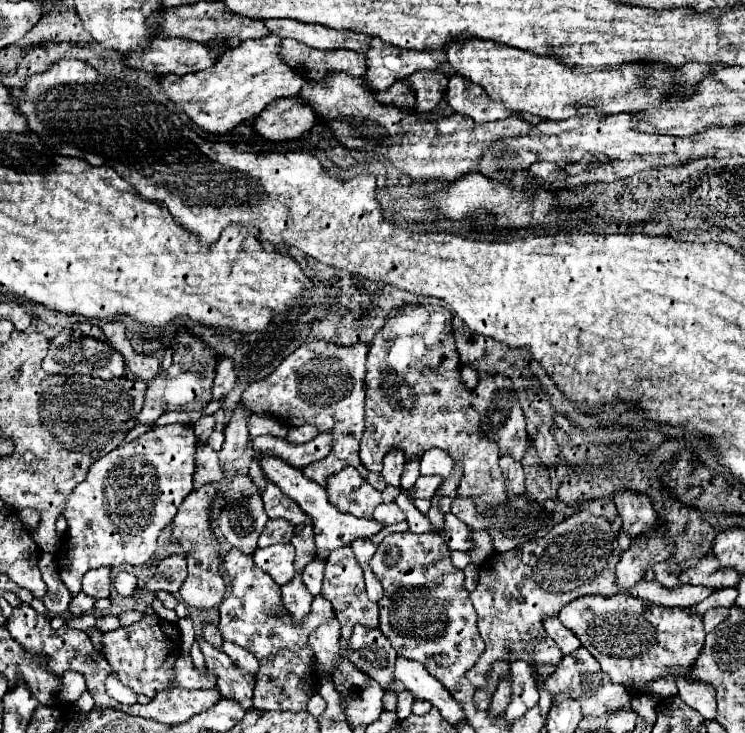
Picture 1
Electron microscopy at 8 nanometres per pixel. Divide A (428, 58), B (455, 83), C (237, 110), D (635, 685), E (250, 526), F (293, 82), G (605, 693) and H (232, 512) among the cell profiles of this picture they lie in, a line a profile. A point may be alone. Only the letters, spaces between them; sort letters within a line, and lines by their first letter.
A
B
C F
D
E H
G

